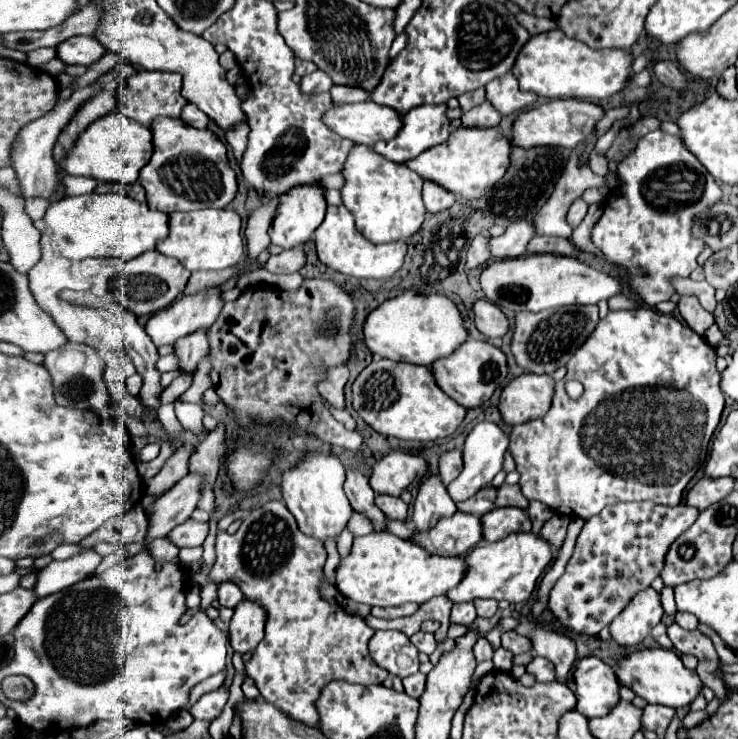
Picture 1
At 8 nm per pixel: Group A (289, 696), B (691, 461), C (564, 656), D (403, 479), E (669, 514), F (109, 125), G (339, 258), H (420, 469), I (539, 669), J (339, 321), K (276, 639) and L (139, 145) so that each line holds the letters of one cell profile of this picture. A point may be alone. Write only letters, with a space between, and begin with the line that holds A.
A K
B
C
D H
E
F L
G
I
J

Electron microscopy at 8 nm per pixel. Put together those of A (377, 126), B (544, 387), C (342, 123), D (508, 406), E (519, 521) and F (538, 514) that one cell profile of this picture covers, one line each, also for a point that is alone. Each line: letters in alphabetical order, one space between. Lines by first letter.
A C
B D
E
F

